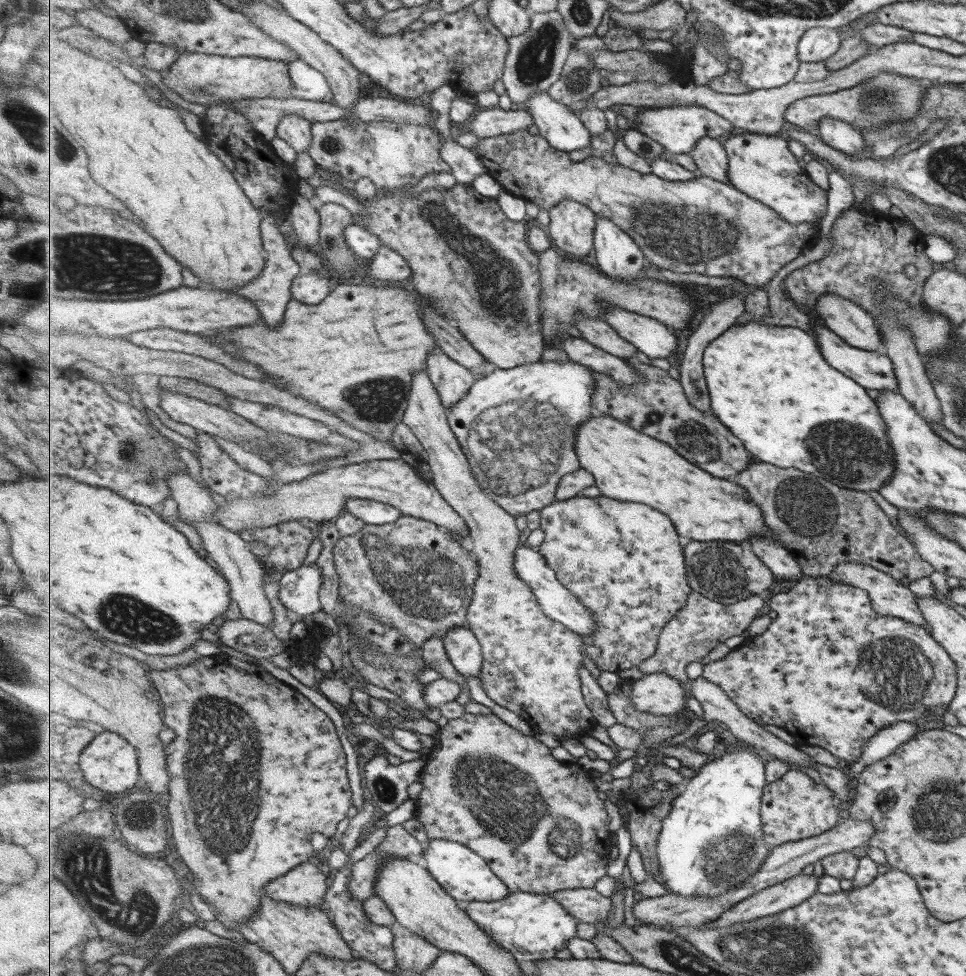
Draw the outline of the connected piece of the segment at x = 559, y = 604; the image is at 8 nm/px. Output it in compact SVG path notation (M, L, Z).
M519 547L515 559L515 568L517 568L518 576L521 576L527 585L531 585L535 599L539 601L539 606L547 616L581 635L587 636L596 631L594 614L579 601L579 597L563 585L563 582L558 579L558 573L547 564L546 557L539 550L531 547Z

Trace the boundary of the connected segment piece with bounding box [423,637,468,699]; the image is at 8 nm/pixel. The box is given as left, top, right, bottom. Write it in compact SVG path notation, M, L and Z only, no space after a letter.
M435 637L423 648L423 657L429 668L442 674L446 679L458 682L464 688L464 699L468 699L466 695L466 684L463 675L456 669L456 666L451 662L448 652L444 645L444 639Z

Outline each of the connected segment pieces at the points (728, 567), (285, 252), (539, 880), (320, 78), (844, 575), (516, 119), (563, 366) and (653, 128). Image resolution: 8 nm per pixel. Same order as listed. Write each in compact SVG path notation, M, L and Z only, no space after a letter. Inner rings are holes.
M731 541L685 542L685 553L691 589L715 602L735 604L757 597L771 588L773 580L777 580L771 568L747 544Z
M267 215L262 219L262 239L264 240L265 252L268 258L267 266L263 270L263 276L259 280L251 282L249 288L253 292L245 292L245 286L243 286L243 288L237 288L237 294L247 296L249 300L253 300L257 304L259 312L263 312L265 322L271 324L271 326L277 326L277 324L283 322L285 308L287 308L287 304L291 300L293 281L299 278L304 271L301 265L293 258L293 255L291 255L291 242L282 235L274 216Z
M465 713L461 718L449 720L448 723L440 729L442 734L439 744L432 748L428 757L431 758L426 762L422 771L421 783L422 791L416 799L418 804L417 818L425 826L429 839L445 839L459 841L461 844L467 845L474 849L490 864L492 871L510 888L511 893L516 892L535 892L543 894L551 894L562 890L575 890L584 888L595 888L595 884L608 875L608 864L611 864L611 851L617 844L617 832L611 832L611 816L607 814L607 799L599 798L599 791L593 780L585 780L587 772L575 772L579 770L579 765L565 766L565 763L559 762L551 748L543 742L539 742L533 736L527 736L523 732L519 732L517 728L509 726L507 722L503 722L499 716L495 714L475 715ZM579 780L591 788L577 788Z
M291 61L290 75L294 84L293 97L315 102L333 102L335 96L330 81L319 69L307 64L307 61Z
M839 563L826 576L833 583L850 585L853 588L862 589L869 598L871 608L881 616L894 616L905 622L923 627L927 632L930 628L924 621L922 612L919 612L917 596L913 595L905 586L896 582L891 576L876 568L861 563Z
M488 108L475 116L475 120L466 124L462 130L469 131L479 139L494 137L502 134L527 129L535 122L533 115L527 110L501 110L501 108Z
M573 360L561 363L557 361L539 361L531 364L524 364L515 368L495 369L491 374L477 379L476 383L470 388L465 398L462 398L451 410L448 411L448 420L450 427L454 429L455 436L462 445L463 453L471 462L471 469L474 470L475 477L478 478L479 485L482 486L483 491L491 498L494 498L500 505L502 505L511 515L518 517L523 516L529 512L535 512L555 504L556 492L559 490L560 481L563 477L571 475L573 472L578 472L582 469L580 459L578 458L577 448L577 432L579 426L587 422L591 417L591 410L593 410L593 396L597 388L597 380L594 377L594 371L587 365L579 364Z
M677 105L666 108L645 108L638 114L636 123L637 130L659 141L659 144L662 144L674 156L690 153L706 136L724 141L738 131L733 123L717 112L699 106Z

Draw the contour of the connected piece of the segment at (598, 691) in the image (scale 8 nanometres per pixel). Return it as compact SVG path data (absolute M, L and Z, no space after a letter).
M584 665L582 666L581 677L586 704L590 705L596 722L604 727L613 726L618 720L611 710L608 694Z

